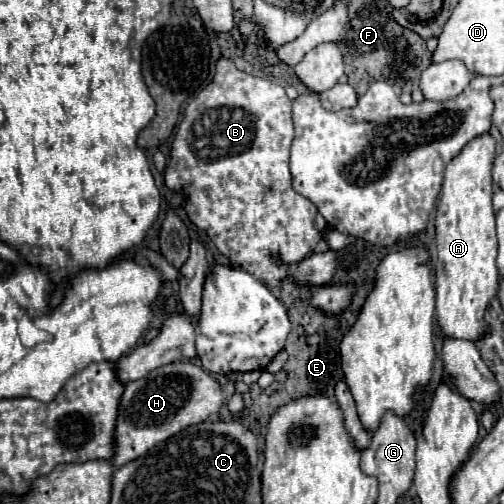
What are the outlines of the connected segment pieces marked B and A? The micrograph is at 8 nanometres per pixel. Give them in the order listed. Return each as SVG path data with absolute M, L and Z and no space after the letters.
M218 59L216 63L216 75L214 75L214 81L200 91L198 97L194 97L188 105L186 105L186 111L184 111L184 119L178 127L178 133L174 137L174 143L172 143L172 151L170 151L170 163L168 163L168 169L164 173L164 179L166 179L166 187L172 189L174 193L182 193L184 195L184 211L188 215L188 219L198 227L202 229L210 241L216 245L216 249L226 255L230 259L230 263L234 267L240 267L252 275L256 275L260 281L266 281L268 287L276 287L280 289L282 283L286 281L286 275L294 269L290 265L296 265L298 261L306 259L312 255L314 247L318 245L318 241L322 239L322 235L314 229L312 221L316 217L316 207L306 199L302 197L300 193L296 193L292 189L292 177L290 177L290 167L288 167L288 161L290 161L290 143L292 143L292 137L294 137L294 127L292 127L292 101L288 99L288 95L284 93L284 87L274 83L274 81L266 81L266 79L260 79L260 77L254 77L254 75L248 75L240 69L236 69L236 65L230 61L230 59Z
M484 133L472 139L448 165L442 183L442 195L436 207L436 325L440 339L466 339L480 341L488 335L484 313L498 293L498 241L496 241L496 215L492 209L492 157L494 137Z

